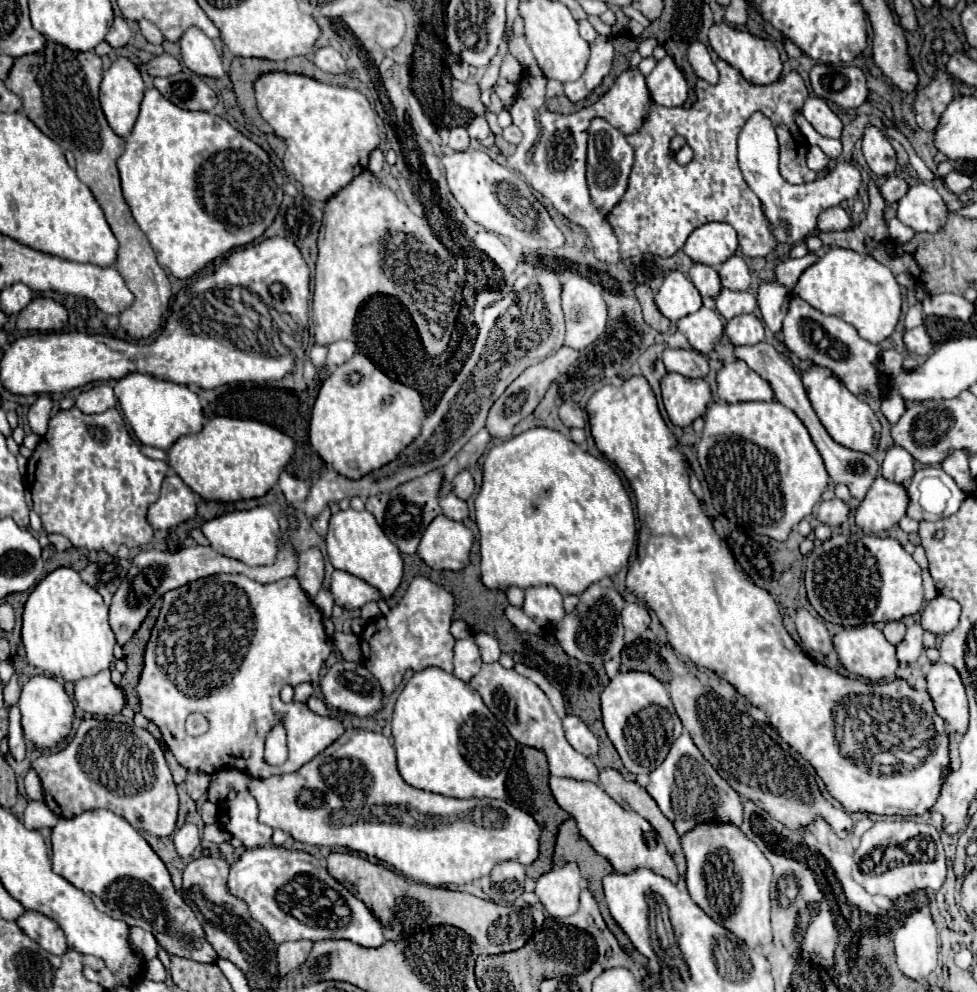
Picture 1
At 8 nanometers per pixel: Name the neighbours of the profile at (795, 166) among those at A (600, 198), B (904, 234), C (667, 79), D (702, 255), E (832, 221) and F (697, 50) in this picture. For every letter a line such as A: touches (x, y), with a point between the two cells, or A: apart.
A: touches (628, 175)
B: apart
C: touches (665, 106)
D: touches (714, 221)
E: apart
F: touches (718, 77)

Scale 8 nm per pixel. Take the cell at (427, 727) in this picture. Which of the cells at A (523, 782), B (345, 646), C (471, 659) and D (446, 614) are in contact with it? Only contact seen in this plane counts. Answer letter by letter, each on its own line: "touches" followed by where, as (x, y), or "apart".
A: touches (508, 771)
B: apart
C: touches (459, 678)
D: touches (434, 666)

